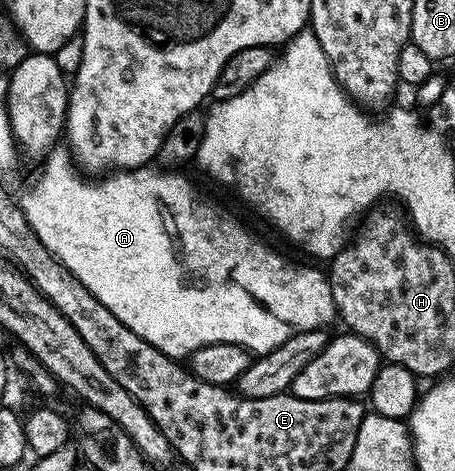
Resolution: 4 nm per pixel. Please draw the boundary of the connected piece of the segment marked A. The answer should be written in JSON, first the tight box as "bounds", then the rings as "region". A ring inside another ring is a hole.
{"bounds":[19,146,337,358],"region":[[[65,146],[54,147],[43,163],[37,181],[19,196],[31,230],[45,249],[67,266],[123,326],[163,354],[188,358],[196,348],[208,345],[205,340],[210,344],[238,344],[250,354],[264,354],[274,352],[295,334],[325,328],[335,320],[337,307],[324,271],[296,264],[268,248],[231,213],[197,196],[192,182],[181,176],[185,174],[180,171],[146,166],[117,170],[108,178],[86,178],[77,167],[73,153]],[[161,236],[169,236],[165,248],[189,252],[189,268],[177,264],[181,256],[173,256],[173,264],[161,264]],[[217,240],[221,240],[221,256],[237,256],[237,260],[233,260],[233,272],[229,272],[229,260],[221,260],[221,272],[217,272]],[[193,248],[197,248],[197,264],[193,264]]]}

